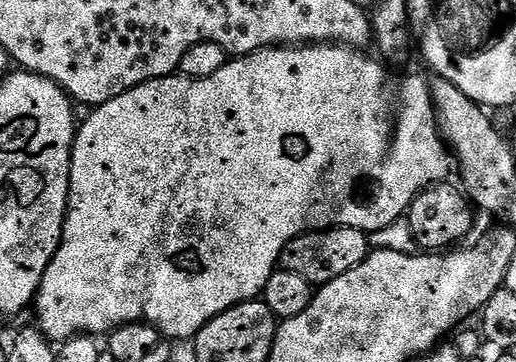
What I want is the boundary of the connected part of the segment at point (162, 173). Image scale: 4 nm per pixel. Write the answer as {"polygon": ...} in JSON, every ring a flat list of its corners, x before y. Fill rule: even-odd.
{"polygon":[[299,44,296,46,271,46,269,50,257,50,251,54,243,54,235,57,233,60,227,60,224,68,216,72,216,76,207,78,184,78,181,76,171,76,168,78,153,78,112,100,108,100,103,106,95,106,89,111,86,119,81,119,74,135,74,147,70,157,70,195,66,205,66,223,62,229,62,242,58,245,56,256,52,256,52,264,44,272,44,280,38,289,36,307,38,306,37,329,46,335,51,343,61,344,68,338,79,336,102,336,109,335,111,330,117,330,120,326,126,326,129,322,147,322,149,325,158,327,159,335,170,338,186,338,193,340,216,316,231,310,233,306,238,306,241,302,252,302,261,299,266,293,266,285,275,270,279,269,280,259,284,248,296,236,309,234,312,230,333,230,335,226,351,226,357,230,373,232,385,232,388,224,399,221,410,209,412,200,421,194,430,186,436,186,447,181,446,178,452,174,452,158,444,145,444,139,438,128,438,120,434,113,434,102,430,99,430,88,427,79,417,78,410,74,407,78,402,78,397,82,390,78,391,71,377,57,362,54,361,49,353,46,344,46,341,44]]}

